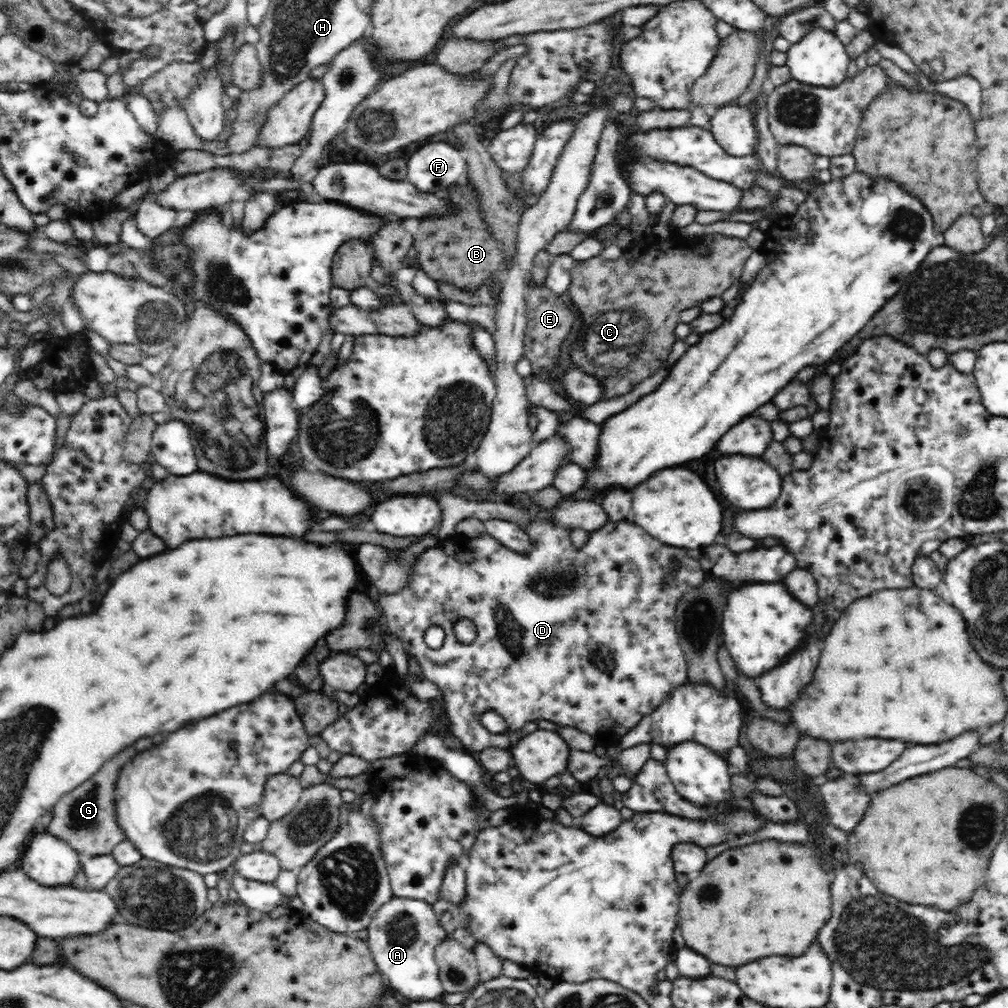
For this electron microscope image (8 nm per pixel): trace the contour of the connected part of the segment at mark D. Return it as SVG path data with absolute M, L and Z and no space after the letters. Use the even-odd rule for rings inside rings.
M530 506L524 511L528 513L528 522L518 525L526 531L526 535L532 541L530 550L524 551L525 554L504 546L496 539L478 540L478 542L474 540L474 550L480 556L470 556L470 552L472 552L470 548L458 548L454 552L454 560L448 558L448 564L438 564L438 548L428 548L423 552L422 558L415 562L413 573L409 578L409 585L394 593L394 596L382 596L377 604L382 608L382 614L388 621L389 632L401 641L406 653L414 655L416 667L425 680L433 682L440 690L445 712L450 720L452 734L460 739L463 747L470 754L480 754L490 747L504 750L510 748L510 741L508 741L506 733L492 734L482 724L481 714L488 711L502 715L502 718L508 723L509 730L520 730L526 723L532 721L549 720L556 725L572 726L572 728L585 732L591 737L596 734L608 734L610 738L615 738L618 742L642 718L661 705L676 687L687 682L687 664L679 642L675 614L679 600L690 589L701 585L702 576L706 571L698 560L688 556L685 548L663 544L662 541L652 538L651 534L646 534L646 530L642 530L642 527L635 522L608 521L600 530L596 531L588 545L577 548L572 544L571 531L551 520L548 511L542 511L542 508L537 506ZM460 618L469 618L477 628L477 637L472 644L460 644L458 639L454 637L452 628L454 622ZM429 626L443 628L446 636L441 648L430 649L423 642L424 633Z

